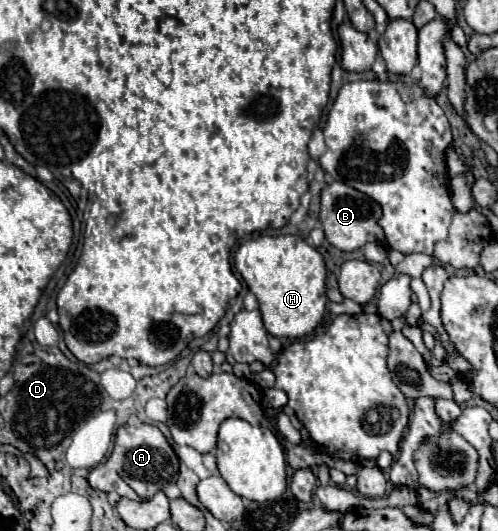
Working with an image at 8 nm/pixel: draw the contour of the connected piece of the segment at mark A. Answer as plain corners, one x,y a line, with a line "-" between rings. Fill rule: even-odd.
126,424
120,426
114,440
112,456
90,470
88,482
94,490
102,492
118,492
126,498
138,498
138,500
150,500
158,490
164,490
168,484
174,484
178,480
178,456
174,454
172,446
164,438
164,434
152,426
152,424

